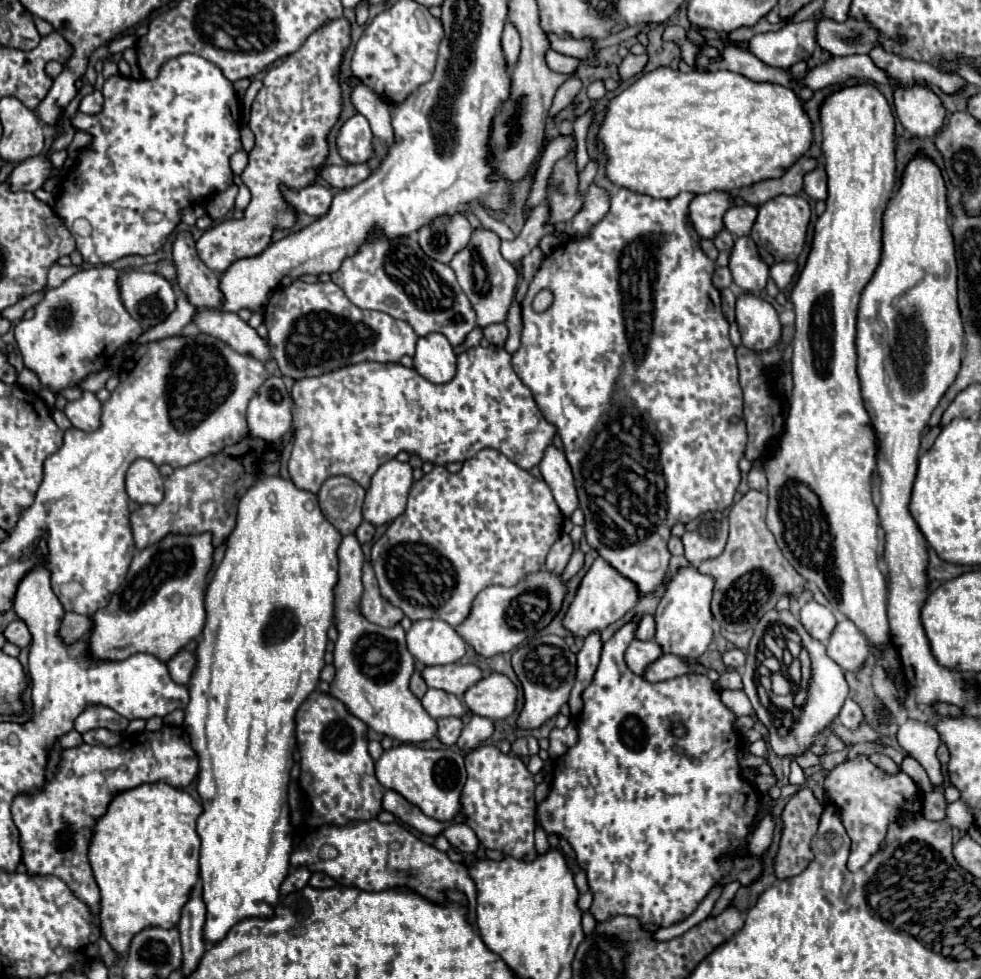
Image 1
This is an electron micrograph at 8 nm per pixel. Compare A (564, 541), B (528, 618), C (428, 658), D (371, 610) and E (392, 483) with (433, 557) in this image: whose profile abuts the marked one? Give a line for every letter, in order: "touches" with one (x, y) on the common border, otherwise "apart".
A: touches (549, 549)
B: touches (494, 585)
C: touches (436, 618)
D: touches (381, 592)
E: touches (405, 506)

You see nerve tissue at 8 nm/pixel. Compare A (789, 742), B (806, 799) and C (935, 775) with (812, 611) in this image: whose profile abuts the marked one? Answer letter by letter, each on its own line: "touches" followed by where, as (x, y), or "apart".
A: touches (809, 632)
B: apart
C: apart

